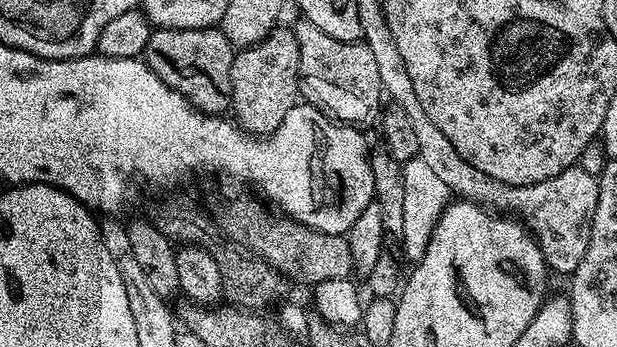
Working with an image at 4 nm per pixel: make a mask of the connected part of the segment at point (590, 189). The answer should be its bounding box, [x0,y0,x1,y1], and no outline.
[407,107,599,277]

